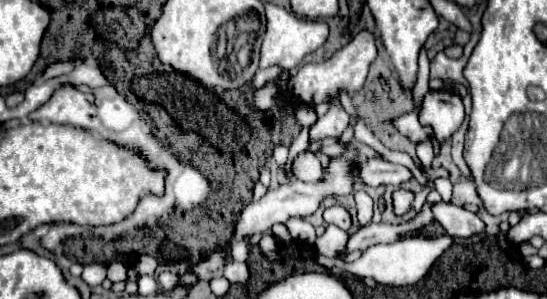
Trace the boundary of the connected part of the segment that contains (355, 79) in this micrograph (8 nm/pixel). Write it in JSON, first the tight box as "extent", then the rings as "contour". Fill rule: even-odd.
{"extent":[288,31,376,107],"contour":[[[362,31],[352,37],[352,41],[336,51],[330,59],[320,61],[320,63],[306,63],[300,67],[300,71],[288,81],[288,89],[292,95],[296,95],[304,105],[316,107],[324,101],[330,105],[340,105],[340,91],[346,93],[356,93],[364,87],[368,67],[376,59],[376,43],[374,35],[370,31]]]}

